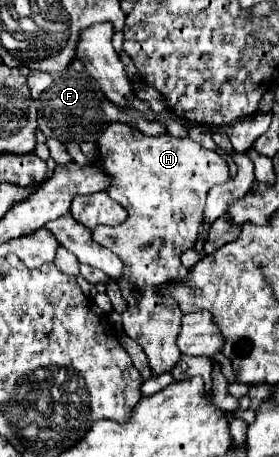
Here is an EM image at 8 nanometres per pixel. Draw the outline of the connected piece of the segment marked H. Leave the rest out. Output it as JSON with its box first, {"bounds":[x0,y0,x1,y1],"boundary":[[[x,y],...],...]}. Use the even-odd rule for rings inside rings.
{"bounds":[93,122,231,376],"boundary":[[[117,122],[99,134],[97,148],[99,164],[111,178],[107,194],[127,210],[127,220],[119,226],[97,226],[93,240],[117,254],[127,266],[117,280],[123,300],[127,302],[127,292],[133,286],[141,290],[141,300],[135,302],[131,298],[127,310],[121,314],[125,334],[145,350],[155,376],[171,372],[181,358],[175,340],[183,312],[173,298],[159,294],[159,286],[187,278],[189,270],[183,268],[181,254],[195,246],[207,190],[231,178],[229,164],[223,156],[203,148],[191,138],[175,138],[169,134],[151,138]]]}

